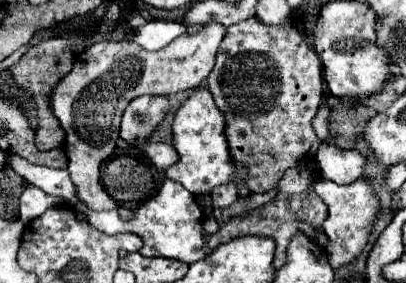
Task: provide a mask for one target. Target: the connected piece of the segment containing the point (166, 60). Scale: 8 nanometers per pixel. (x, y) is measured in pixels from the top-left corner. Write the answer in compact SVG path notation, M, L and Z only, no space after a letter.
M207 23L195 35L179 35L159 51L145 51L131 41L101 41L83 49L73 69L53 87L49 95L53 115L65 129L65 155L69 159L69 175L75 183L77 197L93 211L121 209L101 187L101 163L107 159L119 139L119 123L127 103L139 95L173 95L195 89L205 83L213 69L215 53L225 37L221 23Z

